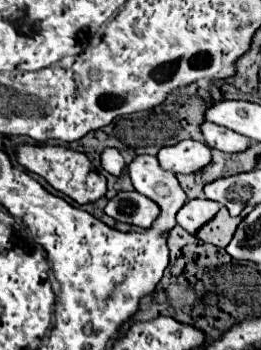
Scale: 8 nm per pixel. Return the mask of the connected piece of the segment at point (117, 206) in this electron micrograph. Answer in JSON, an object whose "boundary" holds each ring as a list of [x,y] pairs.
{"boundary":[[[120,191],[108,201],[104,211],[116,221],[132,223],[144,229],[152,227],[152,221],[160,215],[160,207],[152,199],[142,197],[138,191]]]}

